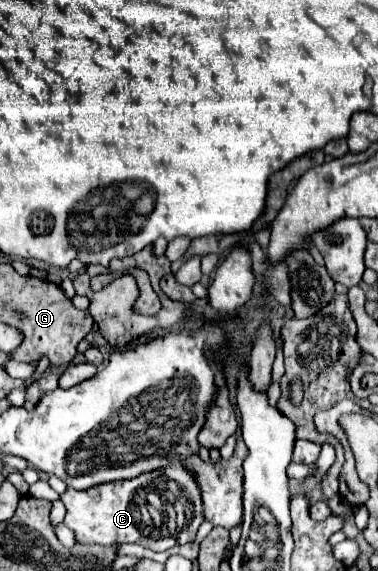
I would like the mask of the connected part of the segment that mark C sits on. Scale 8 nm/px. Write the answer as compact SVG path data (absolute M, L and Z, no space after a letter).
M181 464L159 468L129 480L99 484L89 490L67 488L61 500L67 508L65 524L75 532L75 538L81 544L135 542L155 552L163 552L175 544L195 540L195 534L205 520L197 480Z

